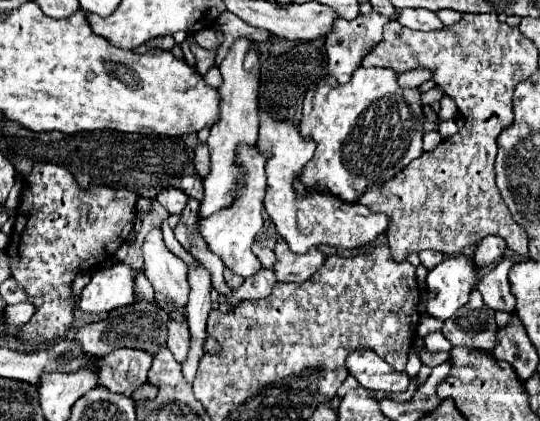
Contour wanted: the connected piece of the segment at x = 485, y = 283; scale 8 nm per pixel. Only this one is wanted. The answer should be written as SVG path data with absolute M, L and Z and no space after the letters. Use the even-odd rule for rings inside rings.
M513 257L501 259L501 263L495 269L491 269L487 275L483 275L483 279L477 285L477 289L483 295L483 301L493 311L507 311L507 313L515 311L515 301L509 293L509 283L507 283L509 281L507 273L513 263L515 263Z

